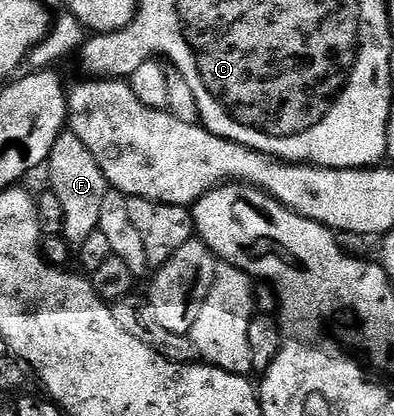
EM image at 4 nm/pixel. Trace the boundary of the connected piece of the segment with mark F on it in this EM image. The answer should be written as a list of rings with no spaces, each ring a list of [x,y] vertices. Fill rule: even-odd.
[[[69,130],[62,131],[56,138],[50,151],[49,168],[49,191],[54,192],[56,198],[60,198],[60,206],[64,206],[62,236],[71,249],[81,249],[82,244],[98,231],[100,205],[104,203],[108,191],[106,175],[104,170],[100,170],[96,158],[92,158],[92,150],[88,150],[88,146],[84,146],[84,142],[80,142],[80,138]]]

